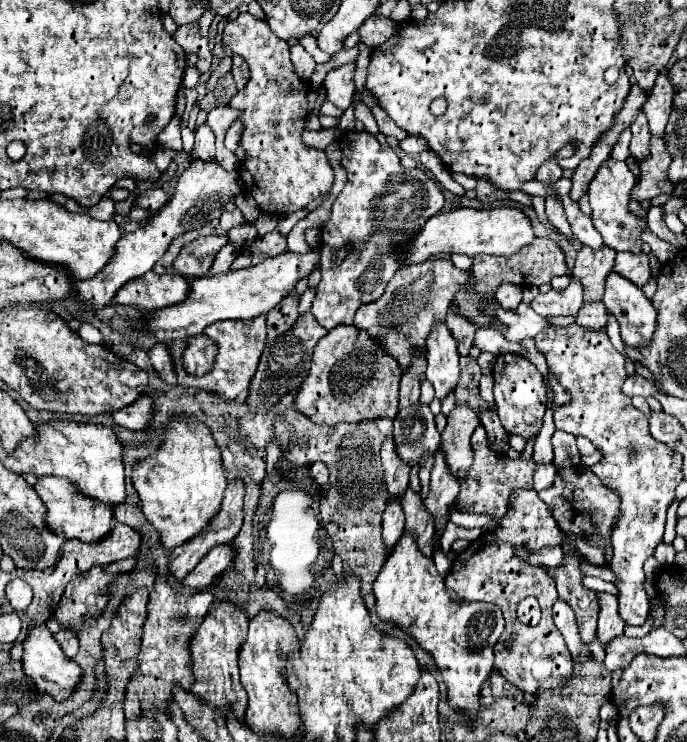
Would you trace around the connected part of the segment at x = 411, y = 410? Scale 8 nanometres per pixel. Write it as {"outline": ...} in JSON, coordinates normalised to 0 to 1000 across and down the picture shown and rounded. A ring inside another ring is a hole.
{"outline":[[[611,542],[582,553],[574,563],[571,588],[582,620],[588,620],[597,628],[611,628],[614,666],[623,663],[632,612],[640,604],[640,585],[632,571],[632,558],[620,544]]]}

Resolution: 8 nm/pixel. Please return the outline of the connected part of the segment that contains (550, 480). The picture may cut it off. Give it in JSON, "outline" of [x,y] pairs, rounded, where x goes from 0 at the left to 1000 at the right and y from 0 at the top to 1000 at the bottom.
{"outline":[[[780,625],[780,639],[777,639],[777,660],[792,660],[806,652],[809,642],[809,628],[806,625]]]}

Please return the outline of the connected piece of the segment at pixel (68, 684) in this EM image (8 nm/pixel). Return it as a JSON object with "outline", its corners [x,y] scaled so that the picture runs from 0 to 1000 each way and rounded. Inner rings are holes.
{"outline":[[[64,841],[44,846],[41,860],[35,863],[35,906],[49,916],[52,927],[70,938],[79,941],[79,946],[93,946],[114,925],[116,914],[119,914],[119,900],[93,884],[90,873],[84,871],[84,865],[79,863],[79,857],[70,852],[70,846]]]}

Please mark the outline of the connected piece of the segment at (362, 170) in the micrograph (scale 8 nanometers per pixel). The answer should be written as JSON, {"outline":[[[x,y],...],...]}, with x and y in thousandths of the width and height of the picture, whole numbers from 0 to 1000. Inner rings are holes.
{"outline":[[[521,175],[498,178],[492,194],[498,202],[498,224],[507,232],[507,248],[486,270],[480,296],[469,310],[469,377],[451,415],[454,426],[475,445],[495,437],[512,437],[524,410],[536,410],[556,399],[565,377],[582,361],[582,356],[571,356],[565,340],[553,340],[547,329],[565,329],[565,323],[600,318],[623,291],[638,288],[646,278],[646,261],[638,256],[629,235],[611,226],[574,226],[574,221],[565,218],[565,199],[550,199],[556,194],[541,181]],[[495,329],[512,329],[518,340],[512,340],[507,350],[483,356],[483,340],[486,334],[495,334]]]}

